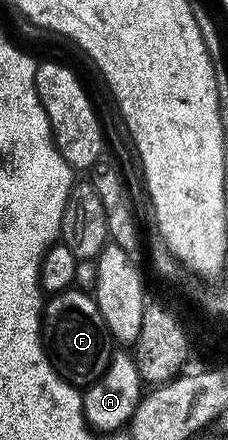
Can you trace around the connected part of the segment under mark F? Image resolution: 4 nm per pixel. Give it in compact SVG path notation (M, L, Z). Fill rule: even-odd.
M79 289L59 291L43 304L40 336L44 344L50 344L47 348L48 360L56 366L56 372L77 389L89 387L98 381L114 354L113 340L106 329L106 321L102 321L102 313L95 298Z

